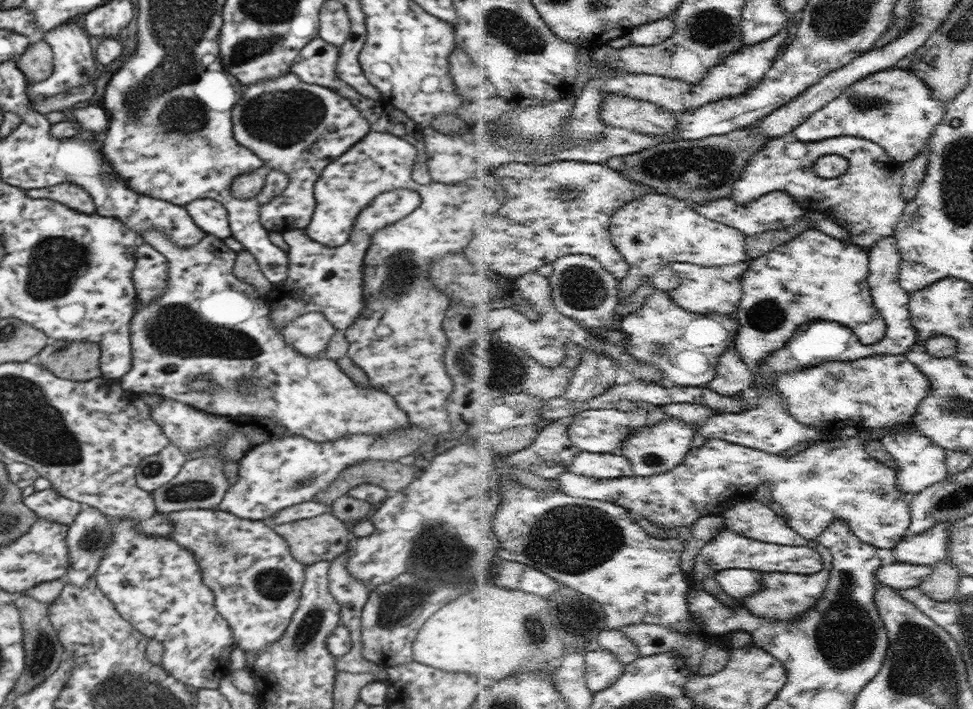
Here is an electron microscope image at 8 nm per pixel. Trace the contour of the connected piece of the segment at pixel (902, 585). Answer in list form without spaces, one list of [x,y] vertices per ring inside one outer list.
[[[897,562],[883,566],[879,570],[881,584],[886,584],[898,591],[920,587],[920,581],[932,572],[931,565],[908,564]]]

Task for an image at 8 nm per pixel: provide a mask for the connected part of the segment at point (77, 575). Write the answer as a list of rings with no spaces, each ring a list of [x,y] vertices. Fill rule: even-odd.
[[[97,508],[81,510],[67,530],[67,547],[69,548],[70,566],[63,580],[70,586],[78,588],[91,583],[106,548],[113,543],[113,526],[109,517]]]

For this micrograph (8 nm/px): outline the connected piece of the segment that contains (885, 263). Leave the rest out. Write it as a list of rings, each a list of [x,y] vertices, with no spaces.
[[[889,236],[884,240],[876,243],[872,249],[868,250],[871,255],[871,287],[873,290],[874,300],[880,307],[883,315],[887,319],[887,336],[880,342],[873,345],[860,342],[852,342],[850,344],[850,352],[842,354],[842,360],[860,360],[861,358],[873,357],[878,355],[907,355],[914,349],[919,342],[919,330],[913,321],[911,298],[912,293],[904,288],[901,282],[901,274],[903,270],[903,252],[900,249],[900,241],[895,236]]]

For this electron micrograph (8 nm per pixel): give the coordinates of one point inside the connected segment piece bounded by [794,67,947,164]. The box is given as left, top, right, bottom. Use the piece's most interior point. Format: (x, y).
(895, 108)

